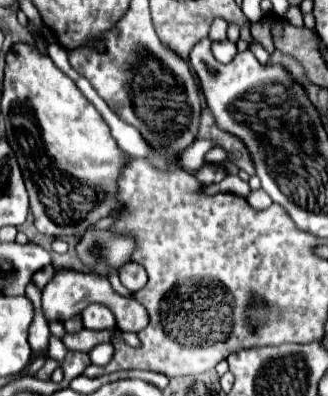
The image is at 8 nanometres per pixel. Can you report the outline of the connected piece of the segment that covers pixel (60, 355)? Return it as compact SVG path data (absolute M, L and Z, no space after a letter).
M51 335L47 354L51 358L58 361L60 367L63 364L63 361L65 359L67 352L68 352L68 349L63 343L63 341Z

